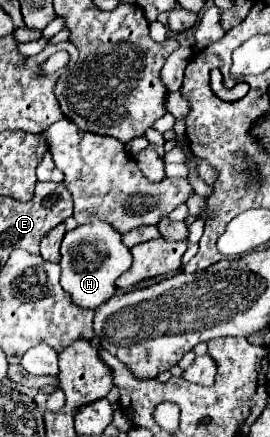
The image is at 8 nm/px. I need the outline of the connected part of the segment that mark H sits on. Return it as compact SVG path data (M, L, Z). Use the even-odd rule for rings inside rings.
M94 221L88 225L80 225L74 231L68 231L62 241L62 277L60 285L70 295L72 303L76 303L82 309L96 309L104 301L108 301L116 293L114 281L130 269L132 255L130 249L122 243L122 235L114 231L112 225L106 221ZM80 247L92 247L98 255L94 261L90 261L88 255L80 255Z

